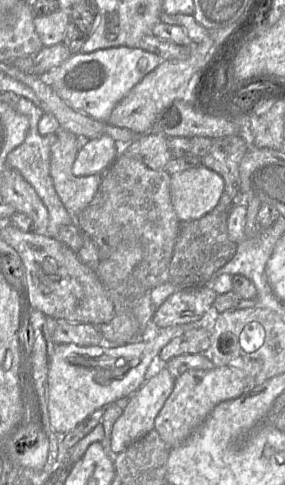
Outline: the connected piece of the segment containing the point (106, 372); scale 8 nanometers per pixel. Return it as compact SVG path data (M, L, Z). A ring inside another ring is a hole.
M204 315L195 322L152 329L146 339L123 346L55 344L48 372L48 411L52 430L68 433L95 410L104 409L119 399L128 399L145 383L147 369L165 345L188 330L205 327L212 332L213 316Z

